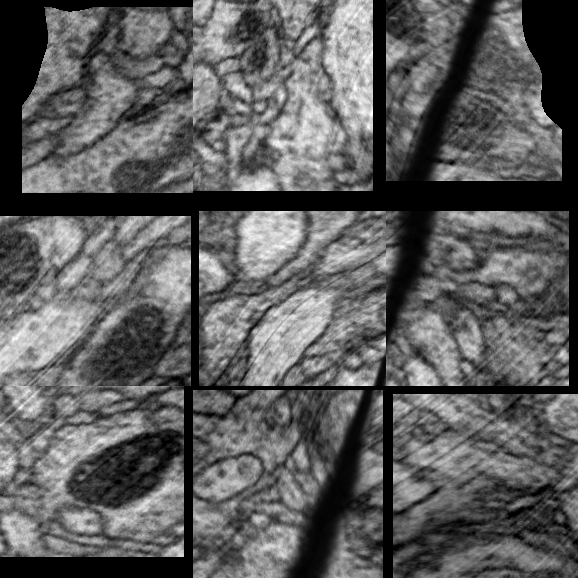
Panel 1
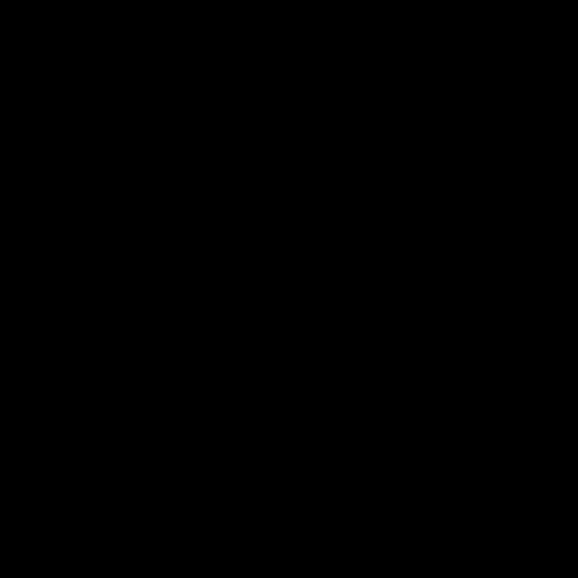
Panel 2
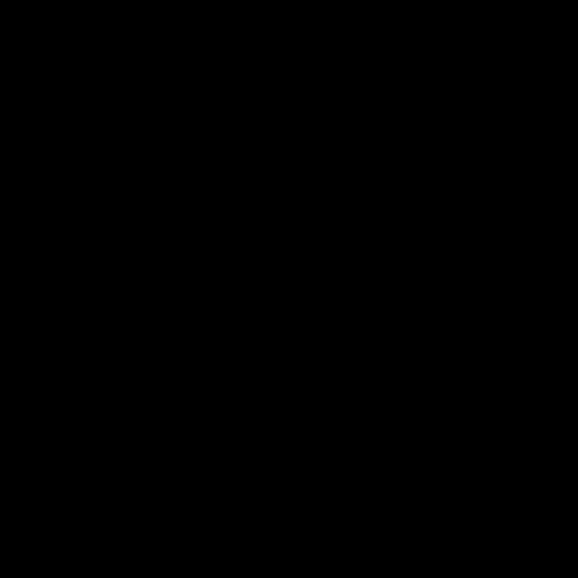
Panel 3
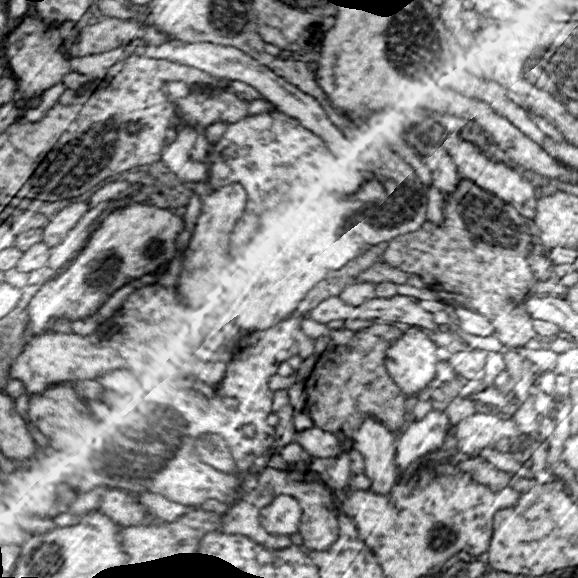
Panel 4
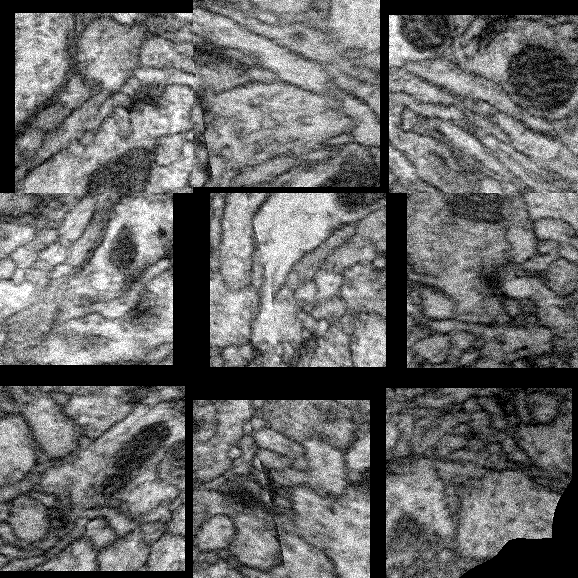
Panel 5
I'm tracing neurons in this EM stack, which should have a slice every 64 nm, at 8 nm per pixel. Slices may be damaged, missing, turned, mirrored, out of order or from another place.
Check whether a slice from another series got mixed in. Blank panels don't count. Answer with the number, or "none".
none

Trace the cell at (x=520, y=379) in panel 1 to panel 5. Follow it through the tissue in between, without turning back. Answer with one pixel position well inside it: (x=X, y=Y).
(x=565, y=277)

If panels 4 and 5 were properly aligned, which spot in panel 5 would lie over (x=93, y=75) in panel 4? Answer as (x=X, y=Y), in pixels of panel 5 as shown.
(x=140, y=90)

